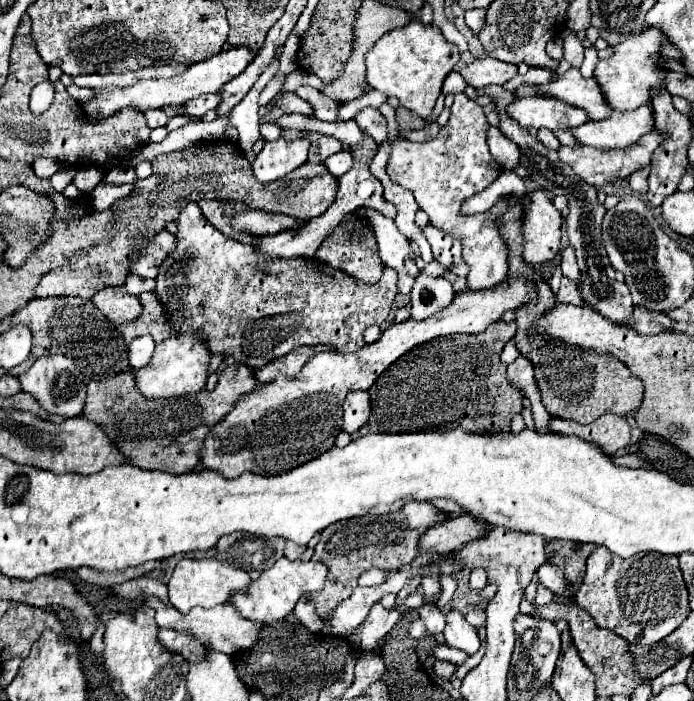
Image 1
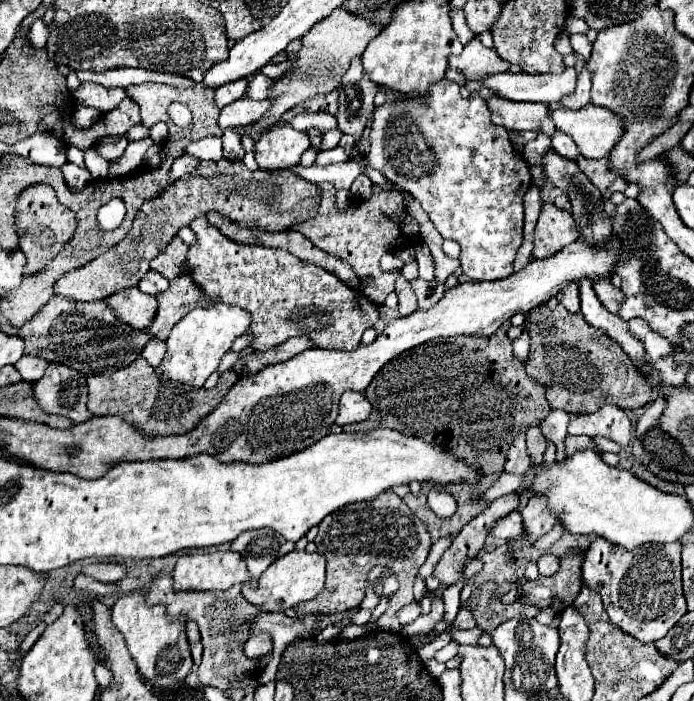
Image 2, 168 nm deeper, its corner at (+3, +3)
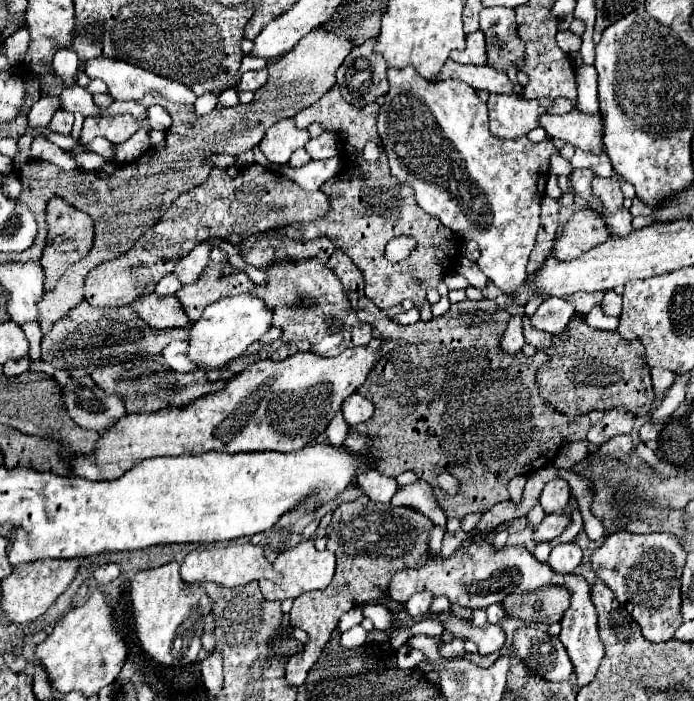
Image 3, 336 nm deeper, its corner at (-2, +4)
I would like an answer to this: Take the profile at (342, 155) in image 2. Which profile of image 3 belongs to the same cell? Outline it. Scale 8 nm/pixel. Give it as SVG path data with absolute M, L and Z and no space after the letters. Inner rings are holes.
M332 157L326 161L310 161L308 165L302 165L302 167L282 165L280 171L288 179L296 181L302 189L320 189L320 185L330 177L334 177L340 171L340 167L342 167L340 157Z

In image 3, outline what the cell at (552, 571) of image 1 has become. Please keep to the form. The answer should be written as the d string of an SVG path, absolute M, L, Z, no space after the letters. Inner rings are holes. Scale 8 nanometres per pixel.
M564 543L552 549L548 557L548 565L556 573L572 573L582 561L582 549L576 543Z

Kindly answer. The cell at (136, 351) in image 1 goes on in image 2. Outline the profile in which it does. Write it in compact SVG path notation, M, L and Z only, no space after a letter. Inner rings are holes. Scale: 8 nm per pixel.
M151 338L145 348L141 350L141 358L145 358L151 366L157 366L157 362L163 360L163 354L165 354L165 342L157 340L157 338Z

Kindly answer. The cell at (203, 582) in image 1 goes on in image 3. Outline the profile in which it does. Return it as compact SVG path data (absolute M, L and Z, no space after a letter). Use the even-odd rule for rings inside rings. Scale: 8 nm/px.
M232 543L228 547L218 547L218 549L196 549L190 555L186 555L180 575L186 583L212 581L224 587L238 587L260 579L272 579L272 581L280 579L278 573L274 573L274 565L266 559L264 549L254 543Z

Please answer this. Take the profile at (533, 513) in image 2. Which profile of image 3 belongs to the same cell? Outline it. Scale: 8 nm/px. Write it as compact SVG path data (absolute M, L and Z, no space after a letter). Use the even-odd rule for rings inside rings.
M566 479L550 481L540 497L540 505L546 513L562 513L570 501L570 485Z

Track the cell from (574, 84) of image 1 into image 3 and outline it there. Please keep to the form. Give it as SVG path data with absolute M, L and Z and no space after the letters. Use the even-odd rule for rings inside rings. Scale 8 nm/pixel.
M448 59L438 77L434 77L434 81L446 79L462 79L476 91L484 89L488 93L506 93L506 95L514 93L514 85L506 77L506 73L500 73L488 65L460 65Z

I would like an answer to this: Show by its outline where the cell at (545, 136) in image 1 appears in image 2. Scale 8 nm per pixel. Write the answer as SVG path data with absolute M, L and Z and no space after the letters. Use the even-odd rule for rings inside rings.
M555 130L551 134L551 144L553 144L553 150L569 160L575 160L579 150L577 150L577 144L573 142L573 138L569 138L567 134L561 134L561 130Z

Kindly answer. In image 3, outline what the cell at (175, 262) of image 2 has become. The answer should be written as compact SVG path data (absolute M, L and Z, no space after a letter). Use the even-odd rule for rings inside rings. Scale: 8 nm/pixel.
M200 243L190 251L190 255L178 261L174 275L182 281L182 285L190 285L202 275L202 271L206 269L210 261L210 251L212 251L210 243Z

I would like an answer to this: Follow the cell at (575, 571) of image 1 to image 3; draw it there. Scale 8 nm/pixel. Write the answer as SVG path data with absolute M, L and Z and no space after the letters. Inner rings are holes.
M542 587L524 595L508 595L502 607L508 617L522 619L526 623L558 623L568 609L570 593L562 587Z

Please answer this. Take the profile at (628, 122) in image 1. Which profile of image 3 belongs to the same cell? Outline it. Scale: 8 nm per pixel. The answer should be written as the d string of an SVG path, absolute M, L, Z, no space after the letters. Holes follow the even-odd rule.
M570 111L566 115L542 115L540 127L544 127L546 135L552 139L562 139L582 151L602 153L602 117L586 115L582 111Z

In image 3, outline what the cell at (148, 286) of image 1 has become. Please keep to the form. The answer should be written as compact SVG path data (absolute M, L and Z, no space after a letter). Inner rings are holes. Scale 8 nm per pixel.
M168 275L168 277L164 277L164 279L158 283L158 287L156 287L156 295L162 295L162 297L166 297L166 295L174 295L180 287L182 287L182 283L180 283L174 275Z

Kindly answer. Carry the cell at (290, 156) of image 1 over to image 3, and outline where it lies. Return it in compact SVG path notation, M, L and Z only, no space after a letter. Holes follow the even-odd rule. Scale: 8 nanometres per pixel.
M282 119L266 131L258 147L268 157L270 163L284 165L288 163L290 155L296 149L304 147L308 141L310 141L310 135L306 129L298 129L294 119Z

